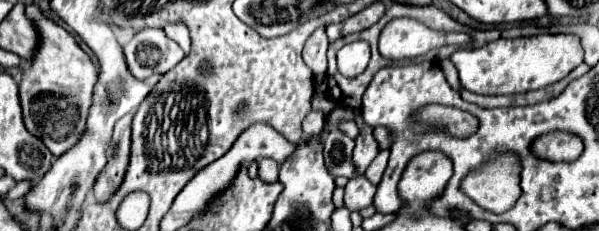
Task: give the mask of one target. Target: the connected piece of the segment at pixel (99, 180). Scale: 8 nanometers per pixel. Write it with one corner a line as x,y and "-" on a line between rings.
132,113
124,115
116,125
114,125
114,135
112,135
112,143
114,143
114,151
108,157
108,163
104,167
104,171
100,171
100,175
96,177
94,183
94,195
96,199
108,199
116,187
120,185
124,173
126,173
126,165
129,163
128,157
128,129
132,123

